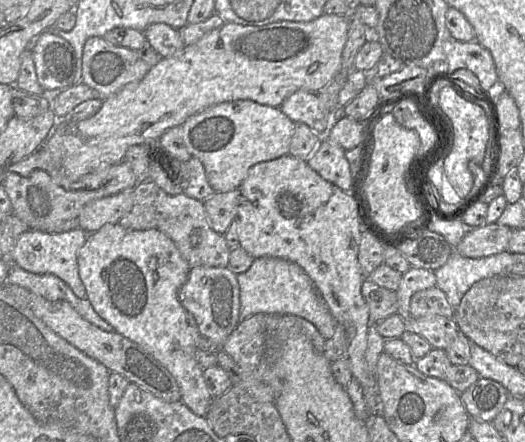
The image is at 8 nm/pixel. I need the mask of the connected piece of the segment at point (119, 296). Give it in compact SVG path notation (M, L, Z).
M119 223L106 224L99 230L88 233L86 242L77 255L78 272L86 288L86 298L94 310L114 331L141 346L162 363L176 379L181 401L196 415L206 416L213 396L204 377L203 368L196 360L199 349L214 351L214 345L200 334L193 316L183 307L179 290L188 278L191 266L181 256L175 243L157 229L129 230Z

